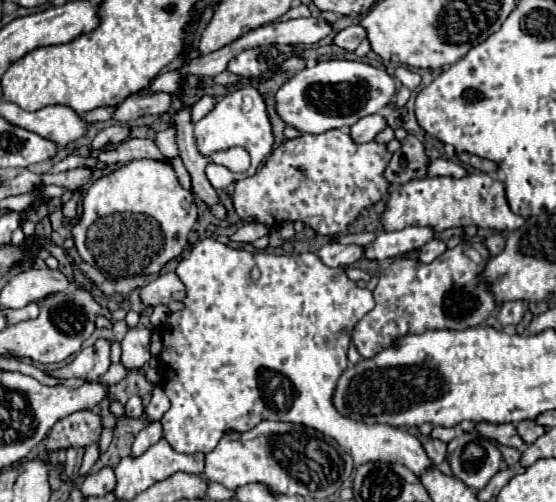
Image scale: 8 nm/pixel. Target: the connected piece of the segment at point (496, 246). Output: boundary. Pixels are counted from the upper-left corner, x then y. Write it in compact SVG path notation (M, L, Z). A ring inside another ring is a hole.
M494 233L488 239L484 239L484 245L486 245L490 256L494 257L502 252L504 245L506 245L506 239L500 233Z

